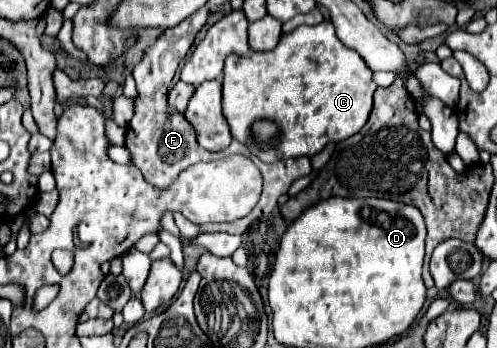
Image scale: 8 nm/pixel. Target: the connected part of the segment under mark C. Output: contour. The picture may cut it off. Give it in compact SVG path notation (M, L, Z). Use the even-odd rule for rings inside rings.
M324 20L316 26L298 26L284 34L274 50L252 56L228 56L224 66L223 114L232 138L246 144L262 162L314 156L330 142L356 134L368 120L376 84L362 56L338 42L334 26ZM254 122L274 122L278 136L264 142L254 136Z

